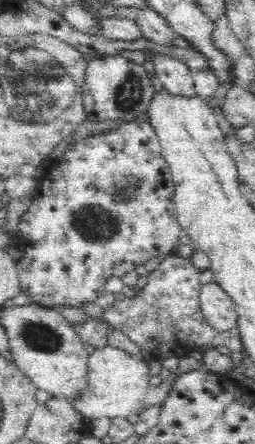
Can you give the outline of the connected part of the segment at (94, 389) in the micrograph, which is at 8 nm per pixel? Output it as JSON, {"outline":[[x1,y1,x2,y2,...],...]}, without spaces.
{"outline":[[107,345,91,354,88,366,86,391,78,399,72,400,73,406,84,418,90,421,102,417,127,418,132,414,139,414,144,409,143,400,147,396,147,387,150,384,149,362,131,357,127,352]]}

